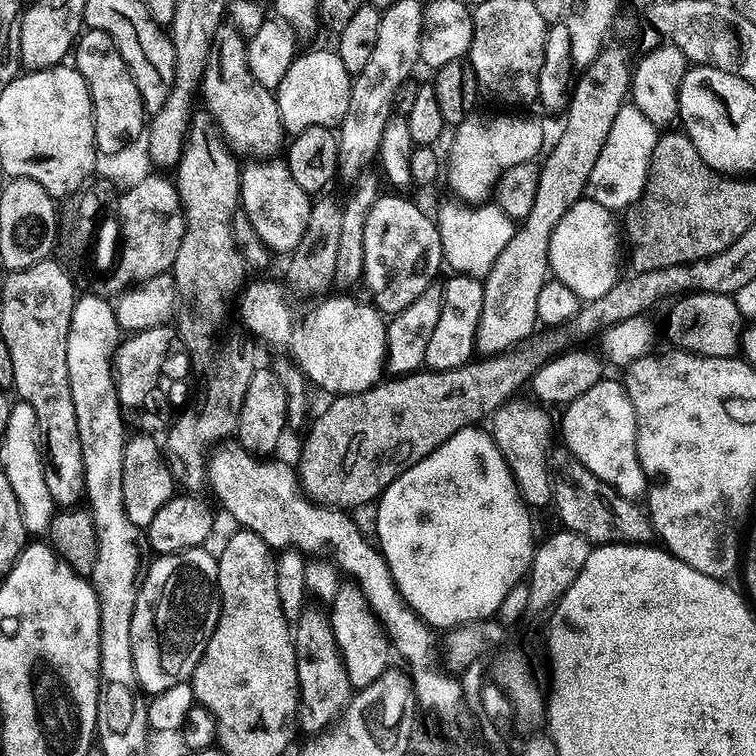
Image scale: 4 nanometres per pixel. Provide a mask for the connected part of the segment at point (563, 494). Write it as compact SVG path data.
M571 454L565 455L565 460L555 461L554 475L551 477L554 509L560 515L565 529L582 534L589 544L646 544L651 545L654 540L652 522L648 513L635 500L622 498L606 482L602 482L578 458Z

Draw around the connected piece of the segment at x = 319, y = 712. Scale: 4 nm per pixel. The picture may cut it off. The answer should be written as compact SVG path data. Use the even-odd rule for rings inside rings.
M312 606L305 607L294 624L296 641L296 669L300 686L300 711L298 724L308 734L319 734L329 727L343 712L354 695L354 689L344 665L338 642L334 638L332 622L327 611L319 612Z

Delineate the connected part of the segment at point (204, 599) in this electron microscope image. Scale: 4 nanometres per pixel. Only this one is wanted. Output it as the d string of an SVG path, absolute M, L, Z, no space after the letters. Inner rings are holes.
M201 546L190 550L182 550L181 552L172 552L168 556L157 555L155 557L156 561L149 568L147 565L146 571L143 573L142 583L139 585L136 601L134 602L134 618L130 618L130 646L134 650L134 674L140 683L141 693L155 694L170 689L170 686L187 681L206 650L206 641L210 638L210 634L214 634L214 626L220 617L220 587L218 586L217 557L213 553L211 556L207 552L208 550L207 547Z

